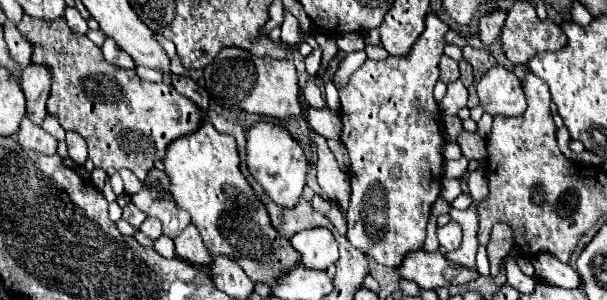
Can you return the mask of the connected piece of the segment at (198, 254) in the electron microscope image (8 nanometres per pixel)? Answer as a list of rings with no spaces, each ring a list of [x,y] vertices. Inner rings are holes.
[[[188,224],[188,228],[174,238],[176,254],[182,256],[182,260],[188,260],[190,264],[202,264],[208,266],[212,262],[212,254],[204,246],[200,232],[196,230],[194,224]]]

